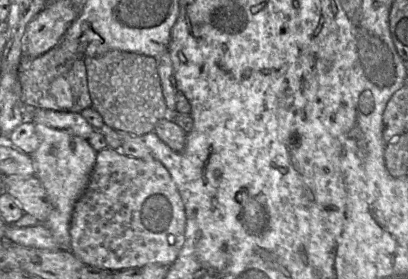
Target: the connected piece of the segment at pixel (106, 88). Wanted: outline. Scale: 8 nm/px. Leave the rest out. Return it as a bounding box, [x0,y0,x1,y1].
[83,50,167,137]

